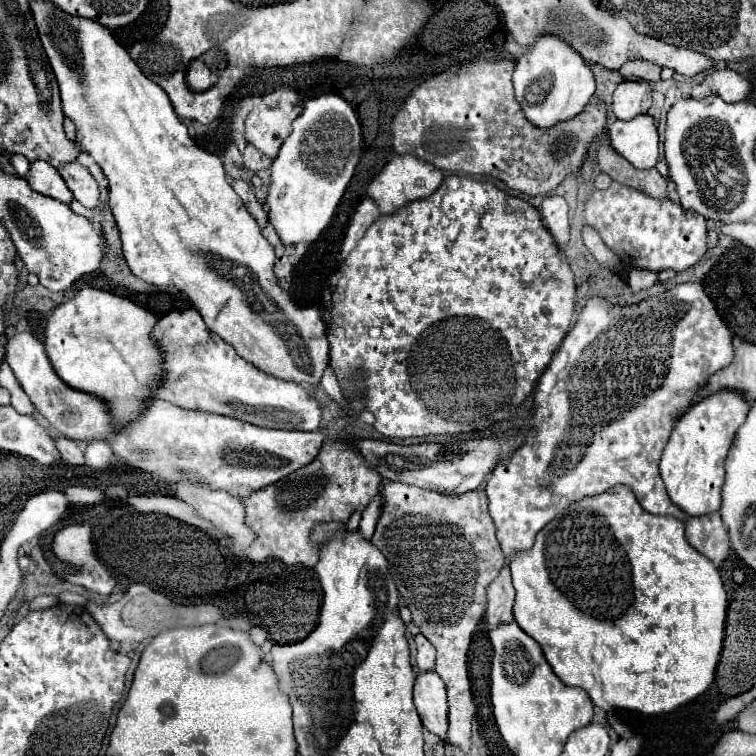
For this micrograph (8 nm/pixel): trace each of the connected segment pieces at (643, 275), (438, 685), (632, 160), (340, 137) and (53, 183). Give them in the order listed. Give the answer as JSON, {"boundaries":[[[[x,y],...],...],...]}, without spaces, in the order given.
{"boundaries":[[[[630,269],[628,273],[628,283],[632,287],[632,291],[644,291],[644,289],[650,289],[652,285],[658,283],[658,273],[652,273],[652,271],[646,271],[646,269]]],[[[428,671],[420,673],[414,685],[414,705],[422,719],[422,725],[446,741],[448,731],[448,703],[446,703],[446,687],[438,673]]],[[[650,115],[616,121],[610,127],[610,145],[636,169],[652,169],[658,163],[658,131]]],[[[326,93],[320,97],[308,99],[304,103],[304,111],[294,121],[294,129],[290,137],[284,141],[280,155],[272,161],[272,185],[270,185],[268,199],[266,199],[266,205],[270,207],[270,213],[268,213],[270,223],[274,225],[282,243],[310,245],[320,237],[320,233],[332,221],[336,207],[354,175],[354,169],[362,155],[362,147],[364,147],[364,141],[362,141],[362,129],[360,129],[358,115],[340,95]]],[[[34,161],[30,165],[30,171],[28,171],[28,183],[34,191],[42,193],[42,195],[48,195],[52,199],[58,199],[62,203],[70,203],[72,201],[72,193],[70,189],[66,187],[64,179],[60,177],[60,173],[48,165],[46,161]]]]}

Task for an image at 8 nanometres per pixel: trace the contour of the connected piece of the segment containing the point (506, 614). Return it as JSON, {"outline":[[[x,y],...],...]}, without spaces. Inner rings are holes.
{"outline":[[[502,567],[498,577],[488,585],[488,611],[486,611],[486,623],[490,629],[512,623],[514,607],[514,585],[510,579],[510,569]]]}

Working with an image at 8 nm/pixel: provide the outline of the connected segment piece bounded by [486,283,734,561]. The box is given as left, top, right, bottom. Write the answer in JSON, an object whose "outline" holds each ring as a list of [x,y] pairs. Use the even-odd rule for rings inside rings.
{"outline":[[[692,283],[678,285],[678,287],[670,289],[670,293],[660,293],[658,297],[648,297],[648,299],[644,299],[644,301],[640,301],[636,305],[628,305],[628,307],[610,305],[608,301],[604,301],[600,297],[588,299],[586,307],[580,313],[580,321],[566,335],[566,339],[562,341],[560,349],[552,357],[552,363],[548,365],[548,369],[544,371],[544,375],[538,381],[536,399],[534,399],[534,411],[532,411],[532,417],[526,421],[526,423],[530,423],[530,425],[526,425],[526,429],[530,429],[530,431],[526,431],[526,443],[520,449],[516,449],[508,459],[504,459],[488,475],[486,495],[488,495],[488,501],[490,501],[490,515],[492,515],[494,523],[496,523],[496,529],[498,529],[496,535],[498,535],[498,541],[502,545],[502,551],[506,555],[506,561],[510,561],[520,551],[528,551],[534,545],[536,533],[546,523],[550,523],[560,511],[564,511],[568,505],[572,505],[574,501],[578,501],[582,497],[600,495],[600,493],[608,491],[614,485],[620,485],[620,483],[628,485],[634,491],[636,499],[640,501],[640,505],[648,513],[654,513],[654,515],[672,515],[672,517],[684,519],[686,515],[678,507],[674,507],[674,503],[670,503],[670,497],[666,495],[666,489],[664,489],[664,483],[662,483],[662,477],[660,477],[660,471],[658,471],[660,455],[662,455],[662,449],[664,449],[664,445],[666,445],[666,441],[668,441],[668,437],[672,433],[674,423],[676,423],[676,413],[680,413],[682,409],[686,409],[688,403],[690,403],[690,399],[698,393],[698,389],[706,383],[706,379],[712,373],[716,373],[716,371],[724,369],[726,365],[730,365],[732,357],[734,357],[734,351],[732,351],[732,331],[720,319],[714,303],[704,293],[702,285],[692,285]]]}

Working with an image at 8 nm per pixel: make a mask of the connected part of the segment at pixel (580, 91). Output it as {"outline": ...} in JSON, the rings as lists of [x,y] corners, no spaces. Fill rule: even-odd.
{"outline":[[[542,35],[526,51],[522,59],[516,61],[514,69],[514,93],[522,107],[522,113],[534,127],[550,129],[554,123],[578,115],[594,95],[594,75],[588,63],[574,49],[566,47],[564,41],[552,35]]]}

